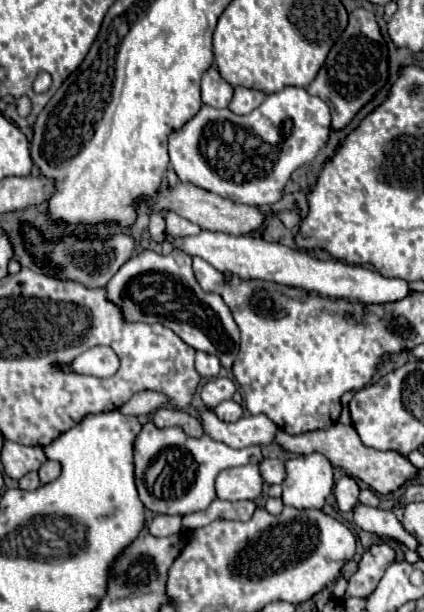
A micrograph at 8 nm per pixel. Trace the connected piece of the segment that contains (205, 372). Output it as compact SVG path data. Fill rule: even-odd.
M196 352L196 370L202 378L214 378L220 372L220 360L206 352Z

